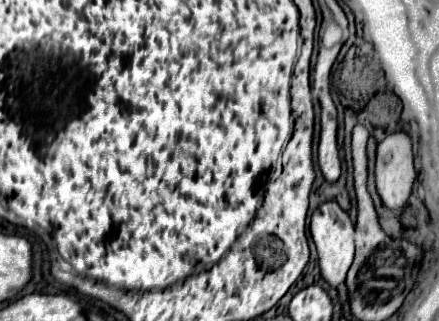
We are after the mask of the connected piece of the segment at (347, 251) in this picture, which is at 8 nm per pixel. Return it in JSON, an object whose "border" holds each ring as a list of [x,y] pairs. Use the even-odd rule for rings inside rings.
{"border":[[[326,201],[312,213],[310,235],[312,235],[312,241],[318,251],[318,267],[320,267],[322,279],[330,287],[338,287],[344,281],[346,271],[354,259],[354,223],[352,223],[352,219],[346,215],[344,209],[338,207],[338,203]]]}

